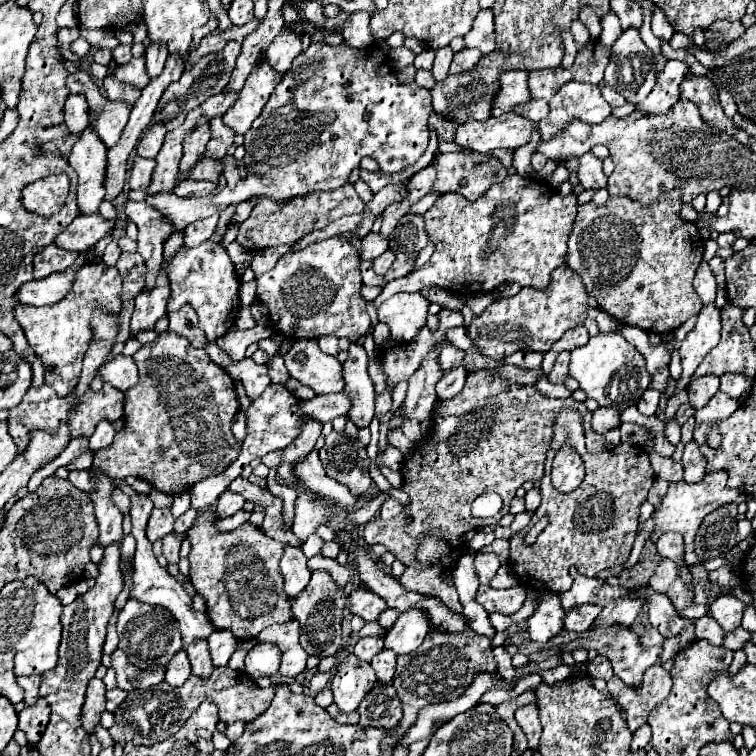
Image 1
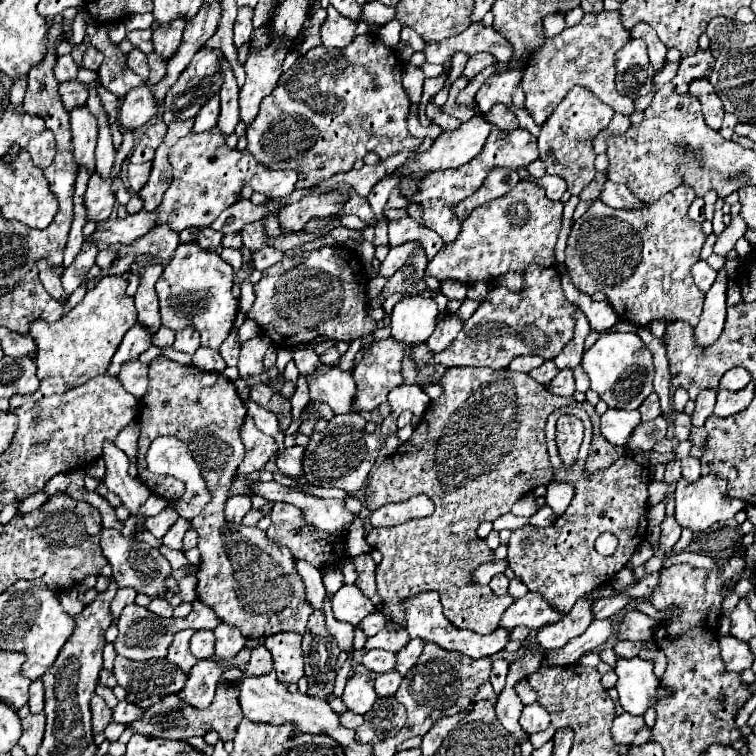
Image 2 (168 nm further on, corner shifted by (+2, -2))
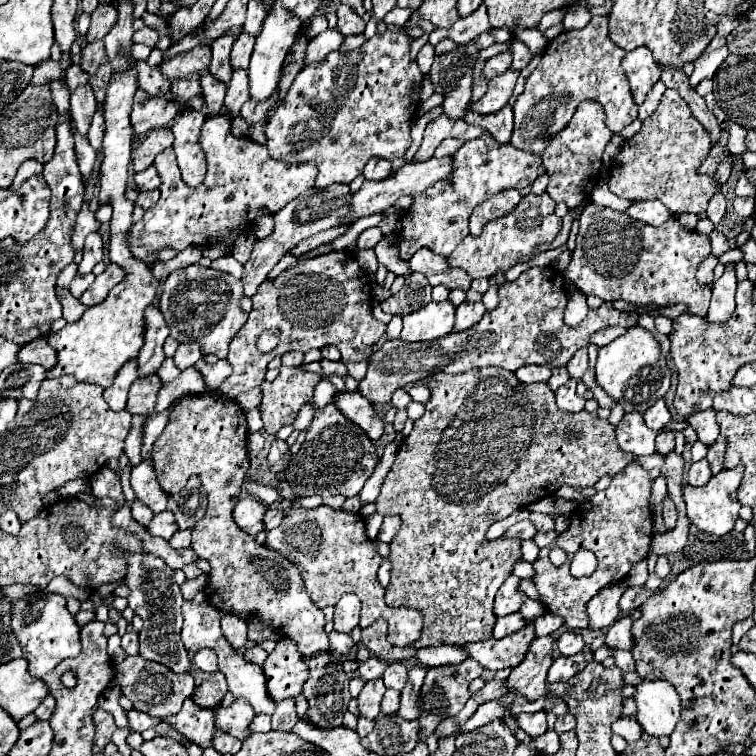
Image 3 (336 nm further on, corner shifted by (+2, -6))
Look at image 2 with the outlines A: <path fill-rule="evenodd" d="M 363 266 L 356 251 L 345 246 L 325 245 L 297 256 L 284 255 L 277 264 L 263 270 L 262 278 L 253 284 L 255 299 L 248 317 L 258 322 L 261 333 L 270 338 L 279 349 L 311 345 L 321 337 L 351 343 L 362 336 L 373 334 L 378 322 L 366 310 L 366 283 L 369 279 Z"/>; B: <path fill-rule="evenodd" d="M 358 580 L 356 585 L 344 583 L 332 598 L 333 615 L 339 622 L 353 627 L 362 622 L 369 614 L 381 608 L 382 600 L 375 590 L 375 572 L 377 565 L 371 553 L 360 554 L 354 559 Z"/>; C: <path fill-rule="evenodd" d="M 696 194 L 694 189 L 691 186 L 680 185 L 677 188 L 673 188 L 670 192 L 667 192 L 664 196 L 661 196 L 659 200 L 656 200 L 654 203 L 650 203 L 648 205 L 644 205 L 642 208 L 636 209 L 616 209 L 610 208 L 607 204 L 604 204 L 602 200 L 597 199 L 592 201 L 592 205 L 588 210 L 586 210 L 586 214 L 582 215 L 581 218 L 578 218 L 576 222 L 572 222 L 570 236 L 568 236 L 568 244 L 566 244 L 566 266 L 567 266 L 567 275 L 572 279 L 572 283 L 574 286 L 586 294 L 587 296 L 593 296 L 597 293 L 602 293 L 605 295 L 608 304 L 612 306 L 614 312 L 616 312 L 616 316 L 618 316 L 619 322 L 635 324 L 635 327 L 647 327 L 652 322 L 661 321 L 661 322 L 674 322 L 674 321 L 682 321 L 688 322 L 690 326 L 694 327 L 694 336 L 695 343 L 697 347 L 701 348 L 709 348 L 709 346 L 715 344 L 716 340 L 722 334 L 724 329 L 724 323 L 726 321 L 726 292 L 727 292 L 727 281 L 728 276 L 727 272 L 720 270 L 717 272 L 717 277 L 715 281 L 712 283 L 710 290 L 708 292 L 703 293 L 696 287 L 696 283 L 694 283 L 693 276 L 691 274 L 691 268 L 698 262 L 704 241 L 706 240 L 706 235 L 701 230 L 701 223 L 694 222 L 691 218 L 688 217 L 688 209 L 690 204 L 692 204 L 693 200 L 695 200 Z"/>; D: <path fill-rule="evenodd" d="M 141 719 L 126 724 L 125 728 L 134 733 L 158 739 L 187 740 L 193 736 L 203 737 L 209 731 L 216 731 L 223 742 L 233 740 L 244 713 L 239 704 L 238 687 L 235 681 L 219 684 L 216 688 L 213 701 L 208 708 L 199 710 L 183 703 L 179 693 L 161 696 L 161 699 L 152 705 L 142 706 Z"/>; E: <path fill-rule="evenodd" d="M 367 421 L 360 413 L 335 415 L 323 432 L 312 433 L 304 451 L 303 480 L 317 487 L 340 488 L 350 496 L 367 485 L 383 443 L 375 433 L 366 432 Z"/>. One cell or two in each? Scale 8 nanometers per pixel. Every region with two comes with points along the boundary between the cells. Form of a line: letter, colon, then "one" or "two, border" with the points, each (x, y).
A: one
B: two, border (357, 585), (367, 597), (377, 609)
C: two, border (705, 293), (701, 312), (695, 327)
D: one
E: one

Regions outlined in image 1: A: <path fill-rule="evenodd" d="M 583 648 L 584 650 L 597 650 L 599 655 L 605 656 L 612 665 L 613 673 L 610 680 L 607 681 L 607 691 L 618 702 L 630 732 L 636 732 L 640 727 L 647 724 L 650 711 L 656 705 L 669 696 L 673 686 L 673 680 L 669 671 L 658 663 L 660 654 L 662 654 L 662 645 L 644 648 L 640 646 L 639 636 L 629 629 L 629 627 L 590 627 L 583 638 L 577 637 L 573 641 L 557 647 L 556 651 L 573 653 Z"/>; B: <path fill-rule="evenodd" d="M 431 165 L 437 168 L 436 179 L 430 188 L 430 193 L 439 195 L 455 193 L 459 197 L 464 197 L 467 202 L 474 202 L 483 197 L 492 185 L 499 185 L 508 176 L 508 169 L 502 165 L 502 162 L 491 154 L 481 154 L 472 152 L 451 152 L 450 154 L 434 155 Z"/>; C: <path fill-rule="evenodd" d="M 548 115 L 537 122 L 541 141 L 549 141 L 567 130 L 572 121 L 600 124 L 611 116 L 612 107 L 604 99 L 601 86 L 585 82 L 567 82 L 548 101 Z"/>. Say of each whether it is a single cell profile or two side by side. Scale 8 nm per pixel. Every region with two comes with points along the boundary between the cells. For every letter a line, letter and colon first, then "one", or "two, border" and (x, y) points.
A: two, border (657, 664), (652, 665), (643, 674), (642, 684), (638, 688), (632, 688), (615, 675)
B: one
C: one

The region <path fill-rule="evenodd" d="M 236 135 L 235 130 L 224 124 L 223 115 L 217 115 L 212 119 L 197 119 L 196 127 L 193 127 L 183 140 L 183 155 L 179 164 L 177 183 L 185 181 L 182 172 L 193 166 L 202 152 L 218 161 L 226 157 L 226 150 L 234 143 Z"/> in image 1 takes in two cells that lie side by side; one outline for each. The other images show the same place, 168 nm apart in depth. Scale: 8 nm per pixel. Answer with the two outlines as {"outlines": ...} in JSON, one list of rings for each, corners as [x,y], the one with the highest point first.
{"outlines":[[[[217,115],[209,119],[211,125],[211,137],[204,151],[207,157],[221,161],[226,157],[226,150],[234,143],[235,130],[226,126],[223,115]]],[[[201,117],[197,119],[196,127],[189,131],[183,140],[183,155],[179,164],[179,174],[177,183],[185,181],[182,172],[187,171],[189,167],[196,163],[201,153],[206,151],[206,146],[211,137],[211,125],[209,118]]]]}

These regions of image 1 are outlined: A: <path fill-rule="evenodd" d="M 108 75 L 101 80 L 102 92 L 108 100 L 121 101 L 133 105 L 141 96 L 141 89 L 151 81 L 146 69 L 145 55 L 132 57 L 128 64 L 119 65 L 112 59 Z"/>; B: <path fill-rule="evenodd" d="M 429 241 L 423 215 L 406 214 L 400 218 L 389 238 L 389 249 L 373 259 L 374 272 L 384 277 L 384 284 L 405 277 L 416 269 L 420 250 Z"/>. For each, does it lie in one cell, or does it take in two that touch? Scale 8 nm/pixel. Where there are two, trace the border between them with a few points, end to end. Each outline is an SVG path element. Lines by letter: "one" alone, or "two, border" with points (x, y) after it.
A: two, border (119, 65), (114, 74), (121, 81), (136, 85), (140, 89)
B: two, border (389, 248), (394, 254), (394, 258), (384, 276)

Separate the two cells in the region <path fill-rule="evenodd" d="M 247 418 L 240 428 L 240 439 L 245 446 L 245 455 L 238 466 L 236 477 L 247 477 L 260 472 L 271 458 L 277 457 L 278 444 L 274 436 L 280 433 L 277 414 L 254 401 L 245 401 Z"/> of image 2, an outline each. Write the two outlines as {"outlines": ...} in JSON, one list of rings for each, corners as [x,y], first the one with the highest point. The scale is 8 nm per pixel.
{"outlines":[[[[251,400],[245,401],[245,406],[247,408],[247,416],[251,416],[254,419],[256,427],[261,432],[269,436],[276,436],[276,434],[280,433],[277,414]]],[[[251,416],[245,418],[239,435],[245,446],[245,455],[238,466],[236,477],[247,477],[252,472],[260,472],[271,458],[277,457],[279,448],[274,436],[261,432]]]]}

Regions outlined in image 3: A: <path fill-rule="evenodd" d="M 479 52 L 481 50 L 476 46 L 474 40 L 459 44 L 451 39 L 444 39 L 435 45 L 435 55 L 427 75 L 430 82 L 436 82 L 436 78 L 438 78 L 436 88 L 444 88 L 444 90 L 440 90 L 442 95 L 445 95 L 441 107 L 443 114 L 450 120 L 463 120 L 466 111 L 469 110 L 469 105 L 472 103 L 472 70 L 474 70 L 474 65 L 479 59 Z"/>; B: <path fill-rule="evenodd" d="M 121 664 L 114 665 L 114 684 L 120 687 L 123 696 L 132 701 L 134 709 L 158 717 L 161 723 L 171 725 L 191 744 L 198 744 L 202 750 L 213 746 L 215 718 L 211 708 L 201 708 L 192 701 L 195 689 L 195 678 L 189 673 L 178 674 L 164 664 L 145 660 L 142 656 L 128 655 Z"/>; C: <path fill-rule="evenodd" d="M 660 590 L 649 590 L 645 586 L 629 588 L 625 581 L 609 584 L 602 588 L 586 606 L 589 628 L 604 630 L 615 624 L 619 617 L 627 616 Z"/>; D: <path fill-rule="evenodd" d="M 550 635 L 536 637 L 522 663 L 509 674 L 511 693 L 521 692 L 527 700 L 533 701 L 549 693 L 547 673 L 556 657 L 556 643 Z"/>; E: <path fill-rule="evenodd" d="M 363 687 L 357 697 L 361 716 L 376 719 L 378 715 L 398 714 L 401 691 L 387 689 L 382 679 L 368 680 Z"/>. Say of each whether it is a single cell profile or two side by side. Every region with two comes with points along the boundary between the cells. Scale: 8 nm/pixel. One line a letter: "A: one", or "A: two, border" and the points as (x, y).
A: one
B: two, border (190, 697), (183, 702), (175, 714), (161, 719)
C: two, border (628, 587), (619, 599), (621, 615)
D: one
E: two, border (386, 688), (380, 702), (381, 714)

